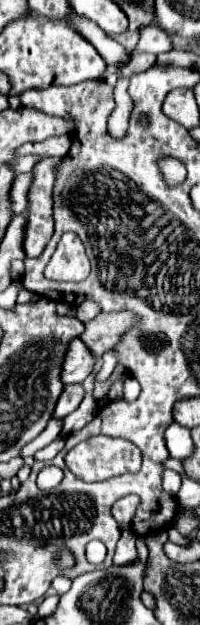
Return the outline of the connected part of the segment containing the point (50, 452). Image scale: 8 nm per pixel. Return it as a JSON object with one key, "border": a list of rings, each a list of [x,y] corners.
{"border":[[[57,436],[49,446],[45,446],[45,448],[41,448],[39,452],[35,452],[35,460],[51,460],[51,458],[55,458],[57,456],[57,452],[63,448],[63,444],[65,444],[65,438],[63,436]]]}

